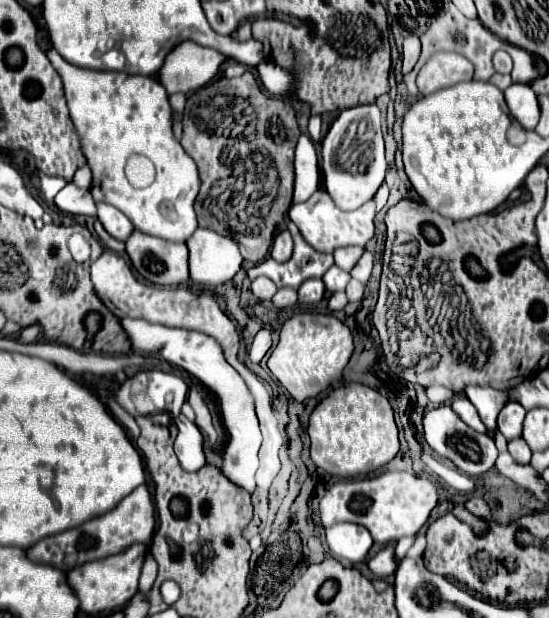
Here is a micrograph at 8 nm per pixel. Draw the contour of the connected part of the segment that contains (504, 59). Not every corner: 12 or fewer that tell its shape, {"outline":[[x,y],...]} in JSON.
{"outline":[[504,50],[494,54],[494,68],[500,74],[512,72],[512,58]]}

